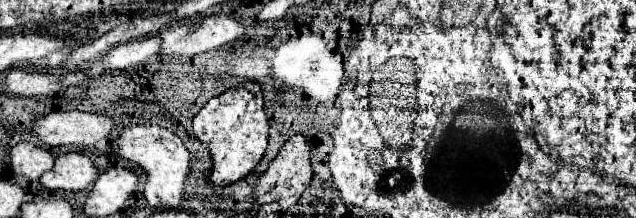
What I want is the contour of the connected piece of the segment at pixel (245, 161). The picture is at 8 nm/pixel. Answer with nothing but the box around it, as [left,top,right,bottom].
[194,81,268,187]

